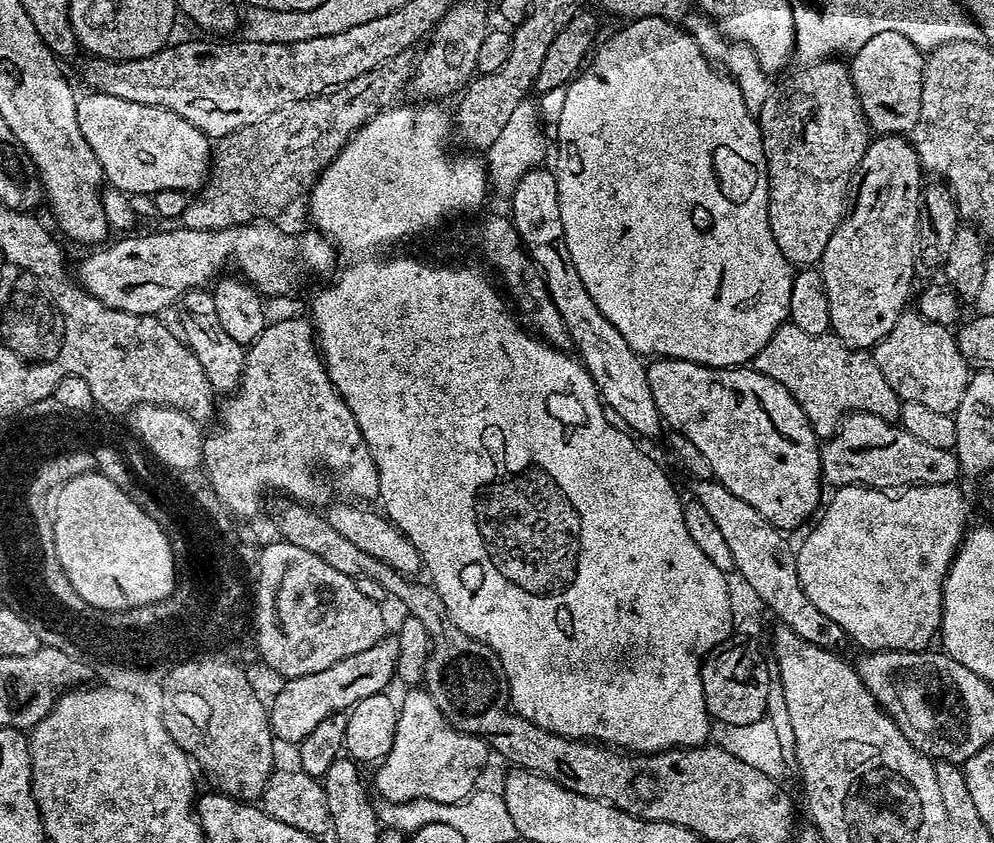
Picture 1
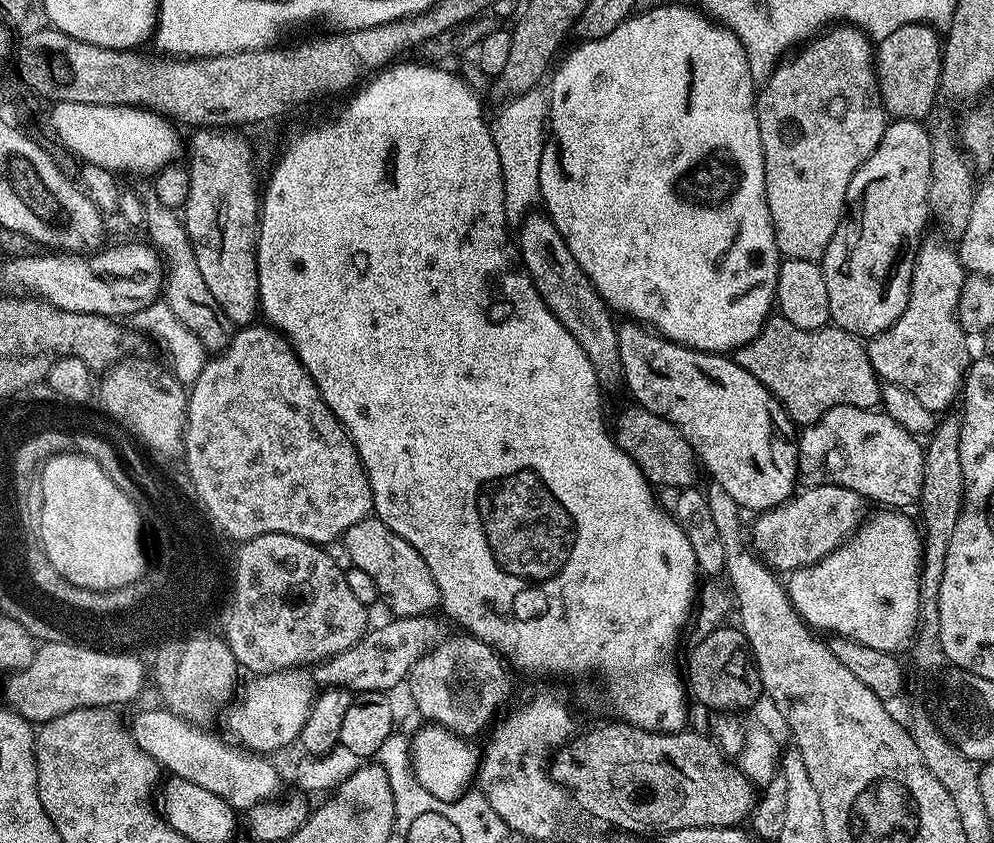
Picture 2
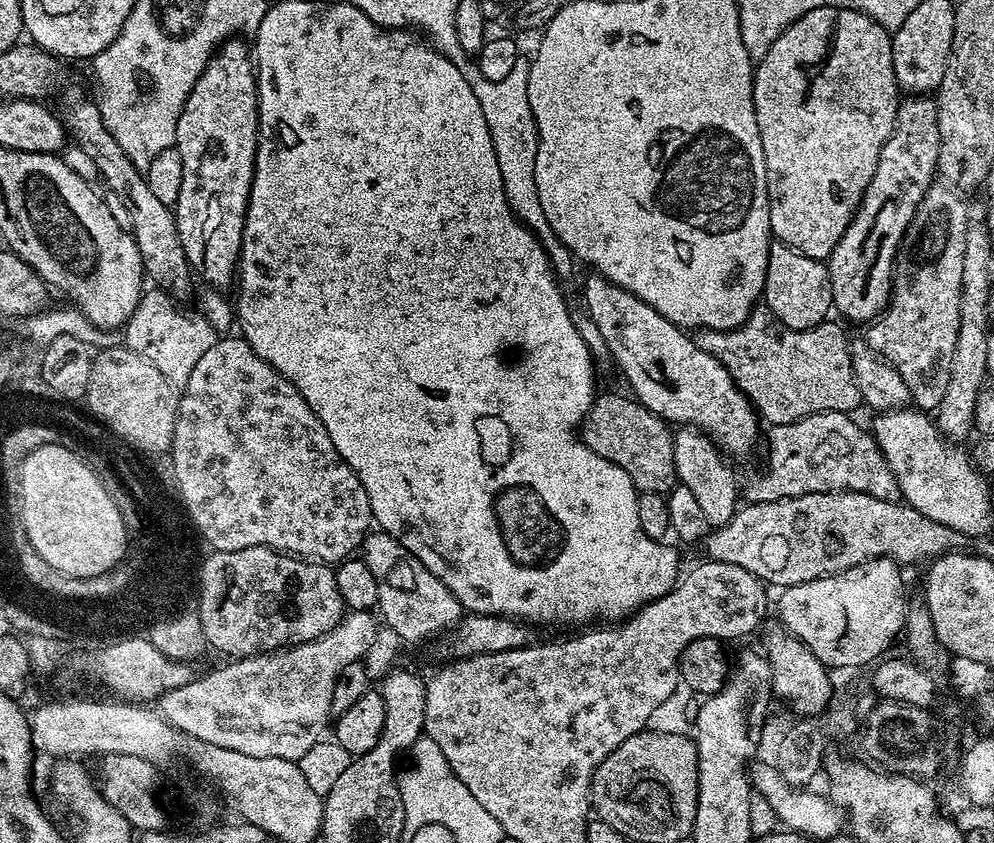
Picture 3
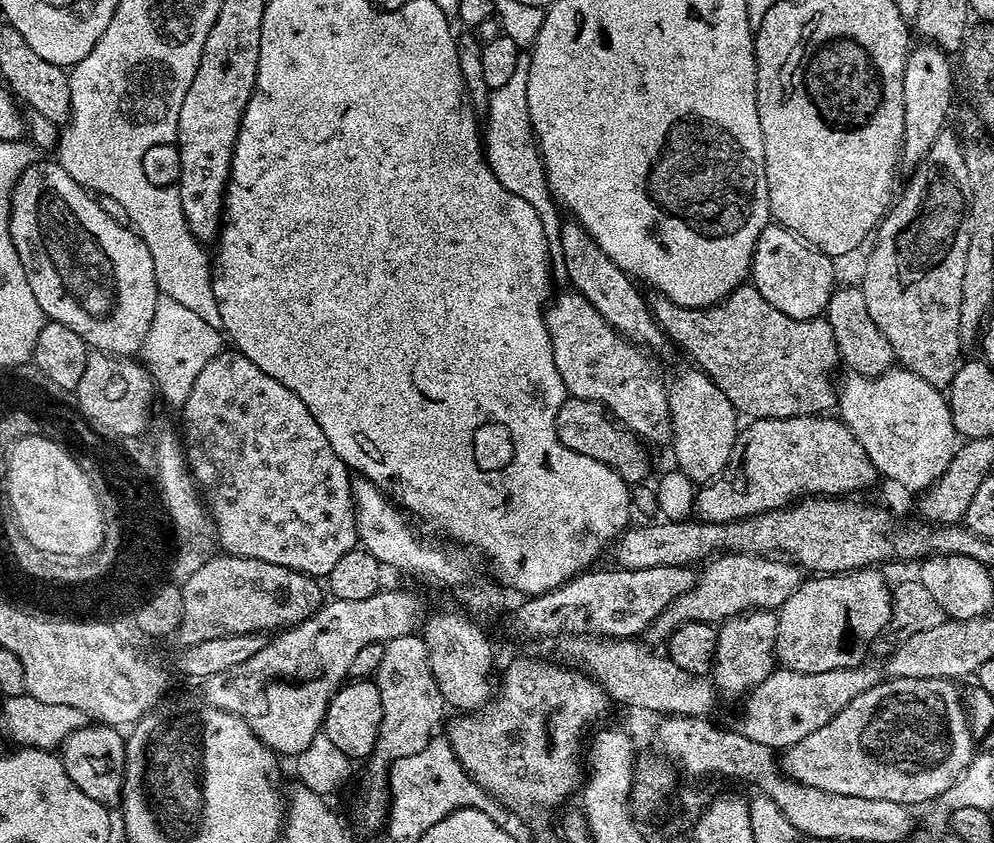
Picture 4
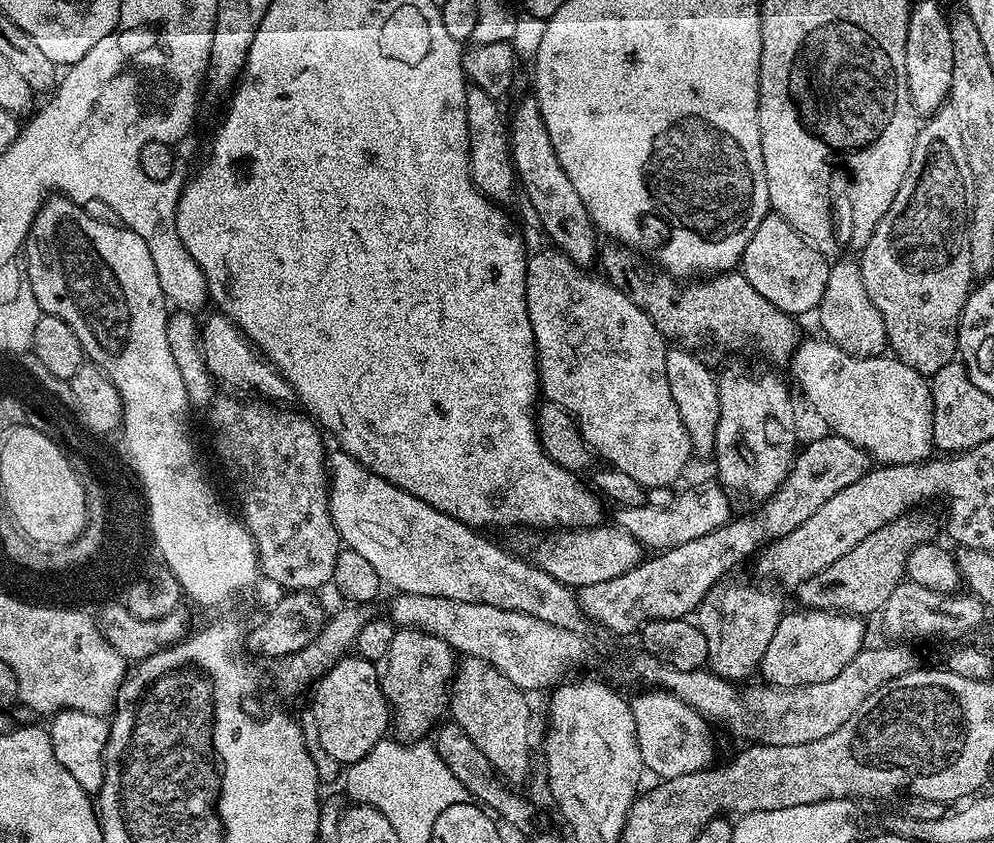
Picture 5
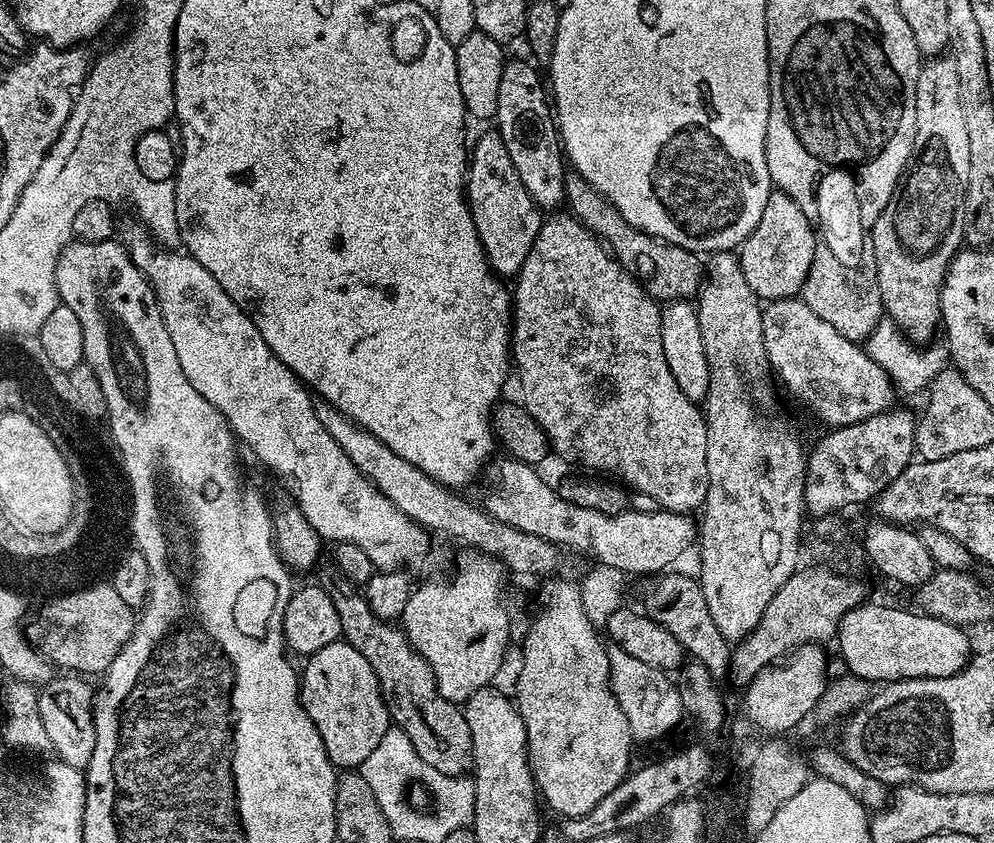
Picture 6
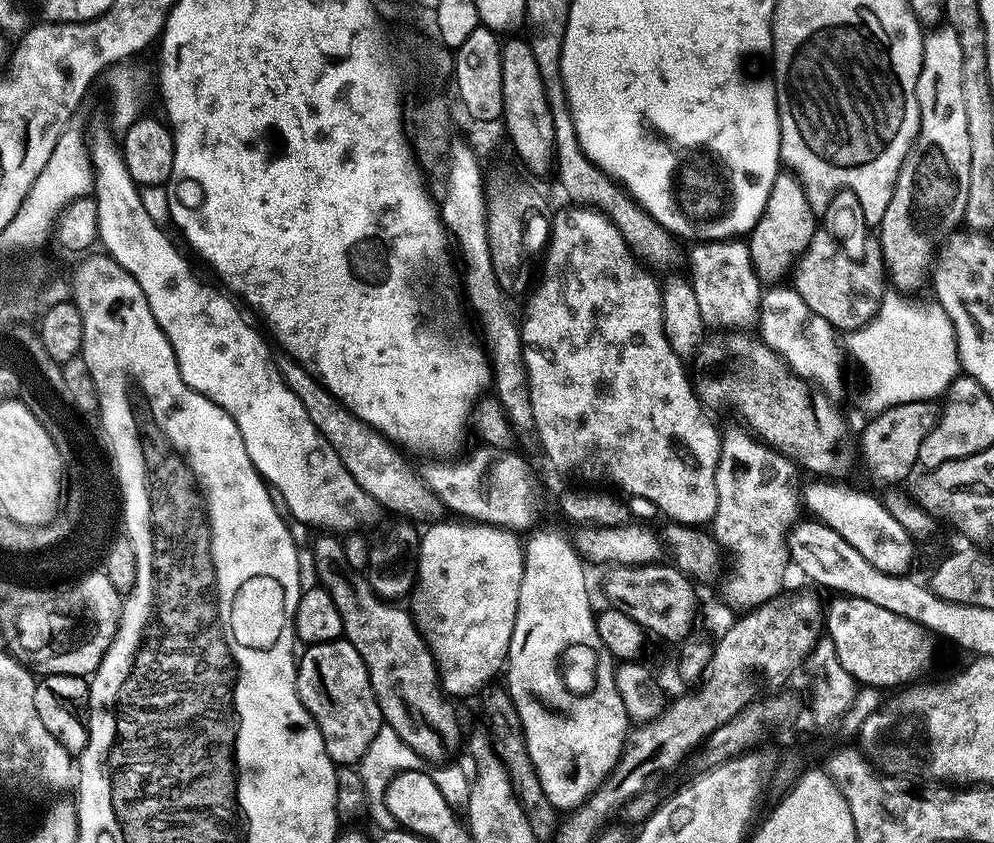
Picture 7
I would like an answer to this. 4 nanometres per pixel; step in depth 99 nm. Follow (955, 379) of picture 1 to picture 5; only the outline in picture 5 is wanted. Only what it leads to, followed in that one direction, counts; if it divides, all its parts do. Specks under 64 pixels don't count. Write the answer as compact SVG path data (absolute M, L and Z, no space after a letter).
M945 106L919 125L910 170L906 170L906 178L902 186L898 186L890 210L886 210L858 257L862 286L866 286L870 302L878 306L878 314L882 314L882 322L886 322L888 348L896 359L906 362L906 366L925 378L931 378L958 356L960 315L974 287L968 237L971 203L972 171L970 162L966 162L966 149L962 147L962 133L958 131L958 114L954 114L951 106Z

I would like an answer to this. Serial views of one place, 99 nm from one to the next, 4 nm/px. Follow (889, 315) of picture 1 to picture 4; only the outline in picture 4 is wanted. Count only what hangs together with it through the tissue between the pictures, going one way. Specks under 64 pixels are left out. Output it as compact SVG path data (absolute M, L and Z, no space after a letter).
M927 42L913 47L904 63L902 90L904 91L904 145L900 148L900 159L905 165L917 166L926 158L928 151L934 146L934 140L940 132L945 131L948 111L952 108L952 64L949 53Z

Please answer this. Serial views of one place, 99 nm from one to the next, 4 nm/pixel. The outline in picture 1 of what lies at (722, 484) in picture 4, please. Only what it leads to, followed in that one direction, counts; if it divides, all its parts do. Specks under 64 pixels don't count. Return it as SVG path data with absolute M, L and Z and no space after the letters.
M849 412L840 421L835 432L827 437L820 446L820 475L832 486L841 484L867 484L869 488L900 490L914 484L944 484L952 482L961 475L960 460L955 451L929 446L919 438L914 438L901 428L899 423L883 420L869 412Z

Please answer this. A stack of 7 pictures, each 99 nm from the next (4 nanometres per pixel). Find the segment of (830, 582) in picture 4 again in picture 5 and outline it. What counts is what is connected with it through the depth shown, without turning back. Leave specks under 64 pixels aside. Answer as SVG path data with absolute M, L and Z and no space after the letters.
M804 608L800 612L785 611L778 622L778 630L774 630L774 638L770 638L770 646L766 646L766 654L758 669L769 685L774 688L797 688L810 686L814 682L830 682L838 674L842 674L842 666L850 662L865 647L864 624L861 617L843 612L827 612L824 608Z

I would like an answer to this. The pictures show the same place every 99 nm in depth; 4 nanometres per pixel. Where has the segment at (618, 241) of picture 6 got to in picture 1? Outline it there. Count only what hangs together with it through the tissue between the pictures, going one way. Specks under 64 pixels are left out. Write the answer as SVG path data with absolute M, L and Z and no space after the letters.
M785 322L778 330L774 330L770 342L766 342L762 350L758 350L754 367L757 372L774 378L782 386L786 386L786 390L790 390L798 406L802 406L802 410L808 415L810 426L816 431L817 437L831 436L849 412L869 412L893 422L900 419L900 396L892 389L890 382L882 378L882 370L878 370L875 359L867 351L846 346L835 334L806 334L806 330L798 330L798 326Z

